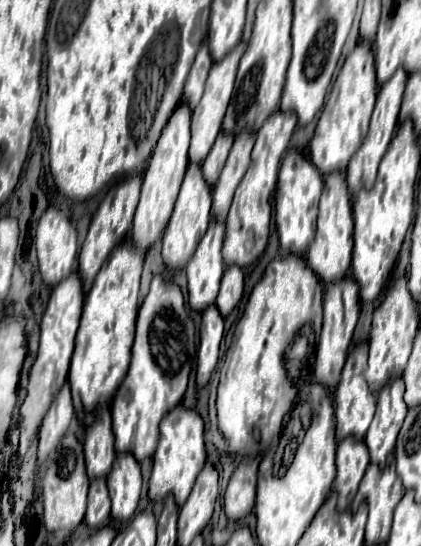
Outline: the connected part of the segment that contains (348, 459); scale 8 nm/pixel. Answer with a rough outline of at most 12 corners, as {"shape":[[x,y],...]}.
{"shape":[[346,437],[336,451],[338,511],[348,511],[370,457]]}

